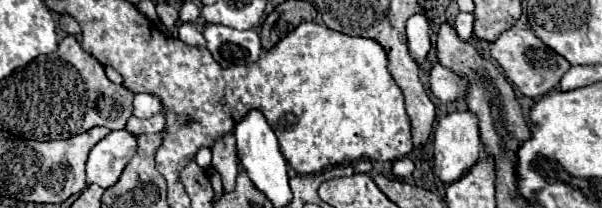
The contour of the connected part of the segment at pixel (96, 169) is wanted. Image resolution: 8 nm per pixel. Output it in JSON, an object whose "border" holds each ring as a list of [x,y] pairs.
{"border":[[[117,130],[99,140],[89,152],[87,180],[105,188],[111,188],[127,162],[137,152],[137,136],[129,130]]]}

